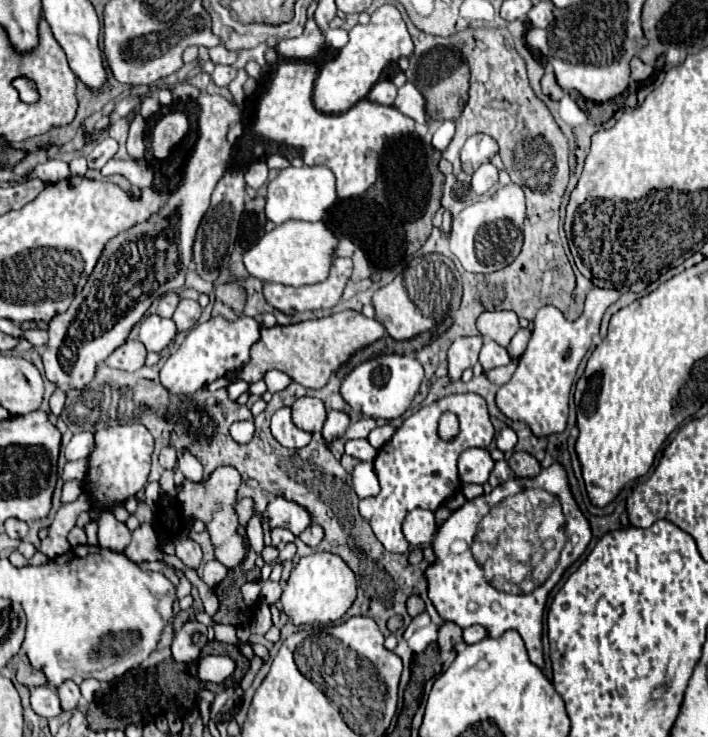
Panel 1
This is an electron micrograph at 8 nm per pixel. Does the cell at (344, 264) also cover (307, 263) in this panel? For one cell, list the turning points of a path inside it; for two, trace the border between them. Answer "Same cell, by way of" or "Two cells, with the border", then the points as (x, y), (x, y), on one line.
Two cells, with the border (264, 283), (275, 282), (278, 284), (283, 284), (284, 286), (298, 287), (323, 282), (328, 277), (330, 266), (333, 264), (334, 258), (336, 256)

